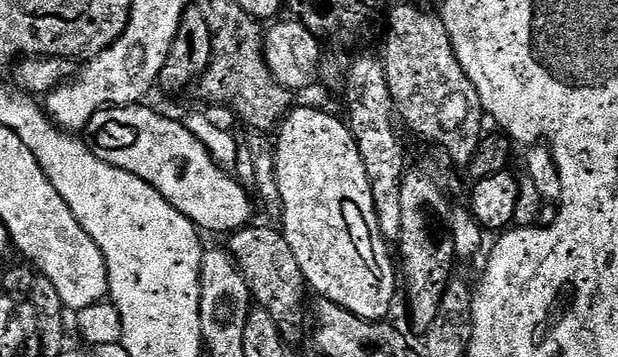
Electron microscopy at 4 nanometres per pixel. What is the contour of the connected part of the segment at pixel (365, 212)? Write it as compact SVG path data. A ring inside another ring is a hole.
M296 106L275 133L276 173L284 203L282 231L286 242L290 242L290 250L294 250L294 258L298 258L305 284L313 293L317 292L317 297L334 302L367 320L384 320L396 300L398 264L396 260L396 264L392 261L388 253L389 241L380 232L374 194L351 127L338 117L321 109Z

